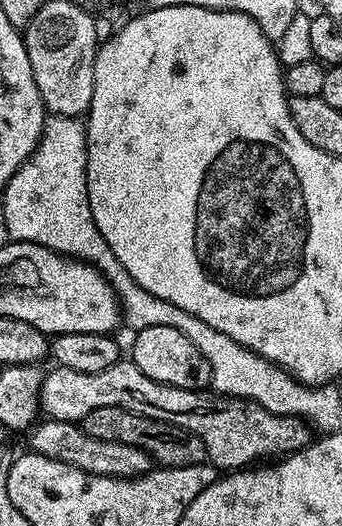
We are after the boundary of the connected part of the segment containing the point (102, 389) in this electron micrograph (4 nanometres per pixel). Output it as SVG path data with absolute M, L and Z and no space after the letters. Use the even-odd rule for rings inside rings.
M132 361L111 365L111 369L103 369L103 373L75 373L75 369L59 366L52 370L45 371L41 390L41 410L48 418L80 424L91 409L122 407L131 413L139 413L155 421L167 421L190 431L203 441L208 462L225 473L248 468L270 457L291 455L302 451L311 442L305 419L267 413L267 409L255 401L218 395L209 389L192 391L151 381L151 377L147 377L147 373Z

